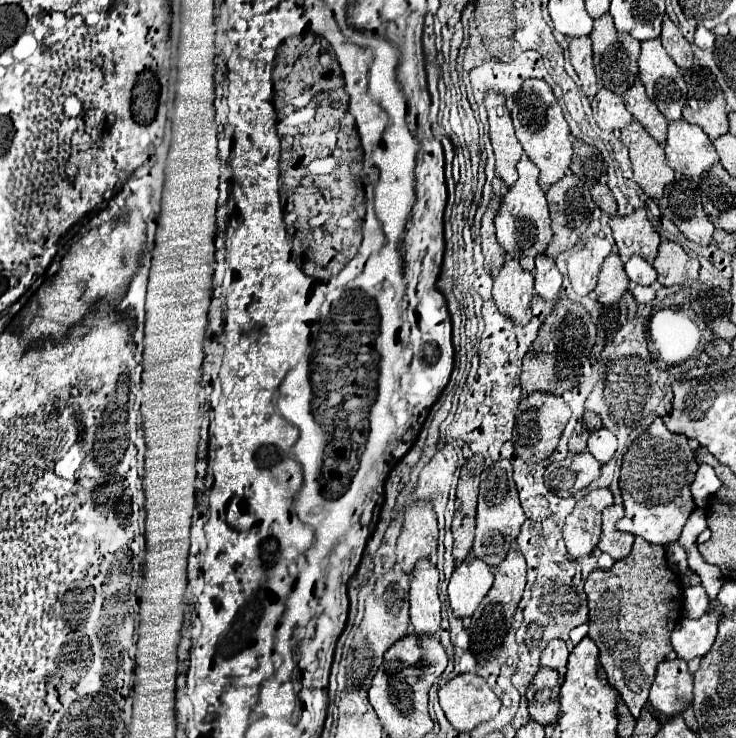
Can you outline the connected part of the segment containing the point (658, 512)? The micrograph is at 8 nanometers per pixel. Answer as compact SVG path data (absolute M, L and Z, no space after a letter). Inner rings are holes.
M657 417L647 431L643 431L627 449L621 465L621 497L625 515L617 523L619 531L641 535L653 545L667 545L679 539L687 517L695 509L695 501L687 485L691 485L697 471L695 453L685 435L671 433L661 417Z

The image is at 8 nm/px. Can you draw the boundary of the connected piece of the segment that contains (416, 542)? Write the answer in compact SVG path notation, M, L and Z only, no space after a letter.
M415 501L405 509L403 529L397 539L397 565L411 573L419 557L437 549L437 515L429 501Z

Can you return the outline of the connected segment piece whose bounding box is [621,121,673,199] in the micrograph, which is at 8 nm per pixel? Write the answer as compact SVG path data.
M633 121L621 129L621 141L629 149L637 185L641 185L645 195L659 199L663 187L673 181L673 169L667 165L663 145L647 135L639 121Z

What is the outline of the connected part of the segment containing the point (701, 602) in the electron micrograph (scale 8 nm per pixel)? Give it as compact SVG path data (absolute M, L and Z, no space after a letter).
M701 585L689 587L685 591L685 609L687 609L689 619L701 617L707 611L707 605L709 605L709 597Z

